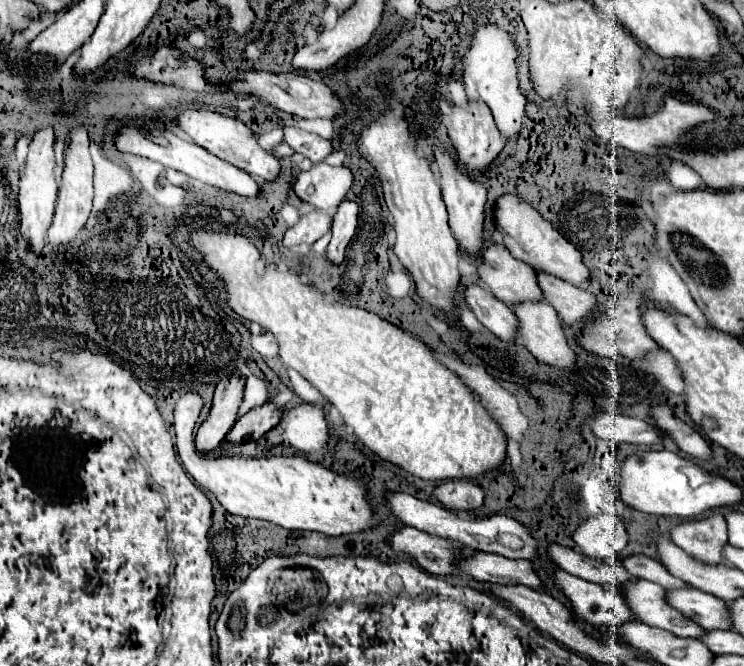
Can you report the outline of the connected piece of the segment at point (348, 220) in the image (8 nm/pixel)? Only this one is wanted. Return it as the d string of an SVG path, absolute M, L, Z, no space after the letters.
M344 200L340 204L338 214L334 216L332 238L326 248L326 256L328 256L330 264L334 264L334 266L342 264L346 246L352 240L352 236L356 234L356 226L358 226L358 206L356 206L356 202Z

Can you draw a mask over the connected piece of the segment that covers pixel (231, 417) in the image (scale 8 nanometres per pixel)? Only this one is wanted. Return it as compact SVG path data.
M230 376L218 382L210 416L208 420L204 420L196 434L196 448L200 452L214 450L220 444L220 440L228 434L228 430L234 426L238 408L244 398L244 386L246 378L242 376Z

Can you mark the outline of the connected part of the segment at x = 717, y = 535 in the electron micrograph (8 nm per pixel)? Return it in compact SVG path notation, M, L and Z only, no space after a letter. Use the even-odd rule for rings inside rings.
M714 514L704 520L678 524L672 528L672 542L696 562L724 564L722 550L728 544L726 520L722 514Z

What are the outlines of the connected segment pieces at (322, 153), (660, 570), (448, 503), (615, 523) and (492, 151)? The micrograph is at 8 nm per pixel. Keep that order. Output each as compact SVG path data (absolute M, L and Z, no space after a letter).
M284 126L284 142L298 154L304 154L308 160L312 162L322 162L330 152L332 152L332 144L330 140L306 132L298 126Z
M630 556L622 560L624 568L628 568L628 572L632 572L634 576L640 576L644 580L656 582L666 590L676 590L676 588L686 588L686 582L682 582L680 578L672 576L664 564L660 560L648 558L648 556Z
M448 480L434 490L434 496L450 510L474 510L482 506L484 488L472 480Z
M606 512L584 520L574 532L574 542L582 554L596 560L606 560L624 550L628 544L628 534L624 522L614 512Z
M468 100L466 106L456 106L452 104L452 116L450 116L450 140L452 146L456 148L458 162L468 170L468 172L478 172L482 168L488 168L490 162L500 154L504 148L506 140L502 138L490 108L484 102L474 102Z

